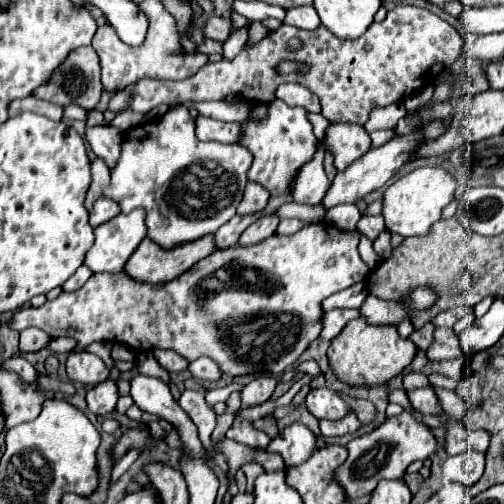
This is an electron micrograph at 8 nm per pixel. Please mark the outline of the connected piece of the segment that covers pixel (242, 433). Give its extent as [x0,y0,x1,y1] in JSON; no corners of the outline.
[226,415,270,449]

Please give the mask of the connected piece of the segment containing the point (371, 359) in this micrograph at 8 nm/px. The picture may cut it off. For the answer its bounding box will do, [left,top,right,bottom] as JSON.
[328,317,416,387]

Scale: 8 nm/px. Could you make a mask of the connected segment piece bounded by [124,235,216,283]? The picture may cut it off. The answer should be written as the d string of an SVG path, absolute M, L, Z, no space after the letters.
M212 235L176 247L172 251L160 249L146 237L138 245L138 251L134 251L134 255L130 257L130 263L126 263L128 267L124 273L146 283L166 283L188 271L200 259L214 253L214 249L216 247L212 243Z

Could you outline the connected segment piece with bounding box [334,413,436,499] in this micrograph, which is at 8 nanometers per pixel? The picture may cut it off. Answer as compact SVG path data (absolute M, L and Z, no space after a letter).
M402 413L394 419L386 419L372 433L352 439L346 445L346 449L348 449L348 457L342 463L342 467L334 471L334 479L340 483L348 499L360 499L364 495L370 495L376 489L378 481L382 479L402 479L406 467L412 461L416 459L424 461L430 453L434 453L436 439L426 425L414 421L410 413Z

